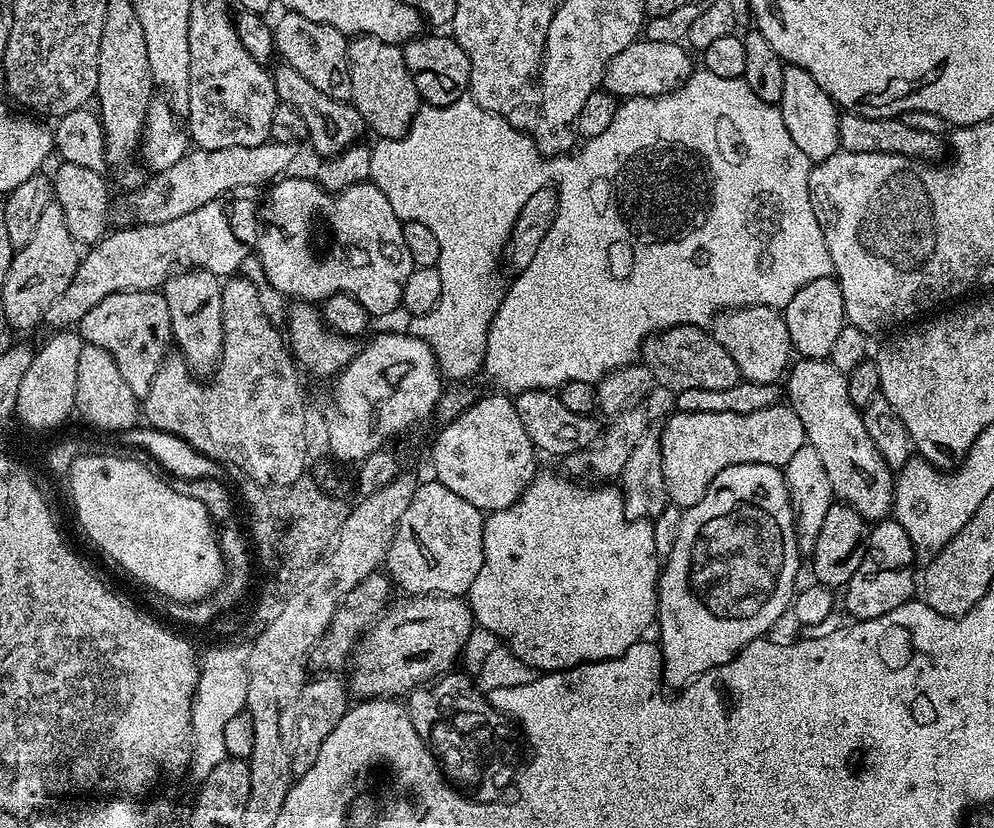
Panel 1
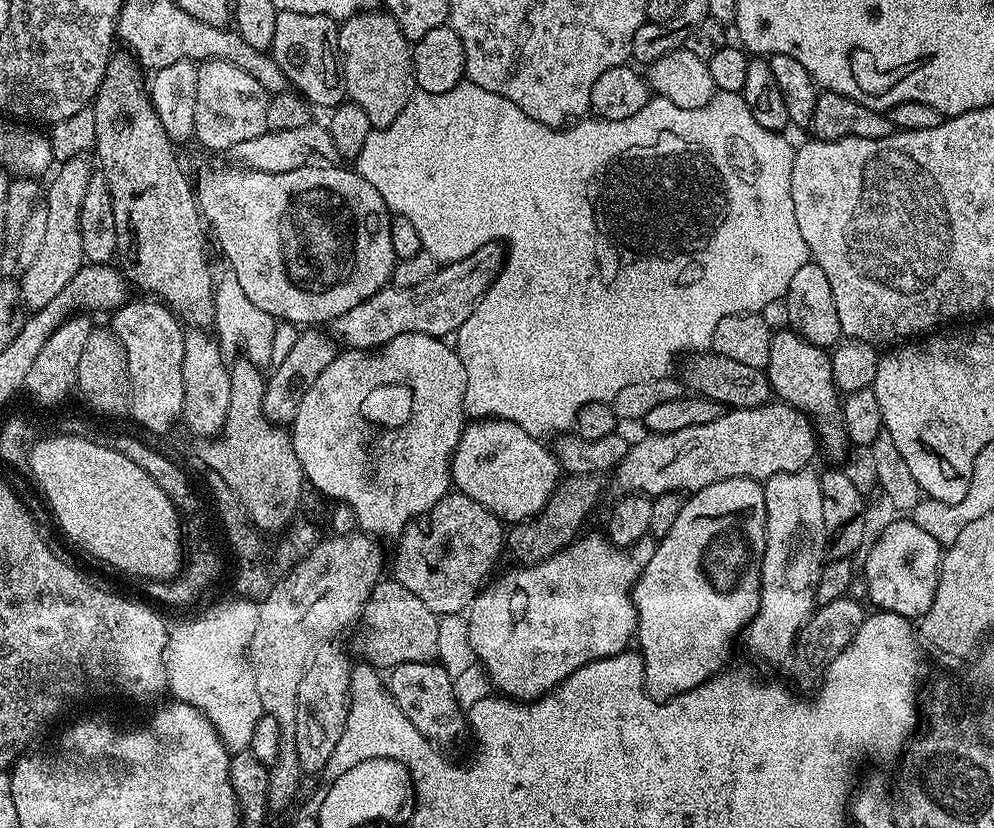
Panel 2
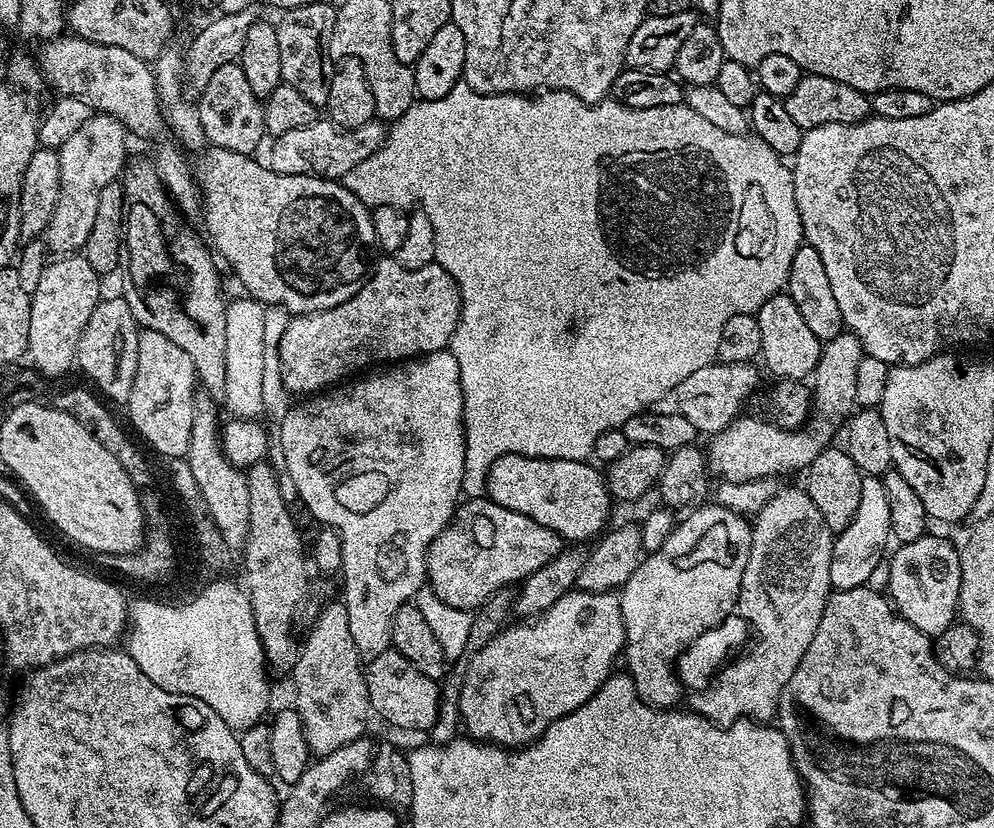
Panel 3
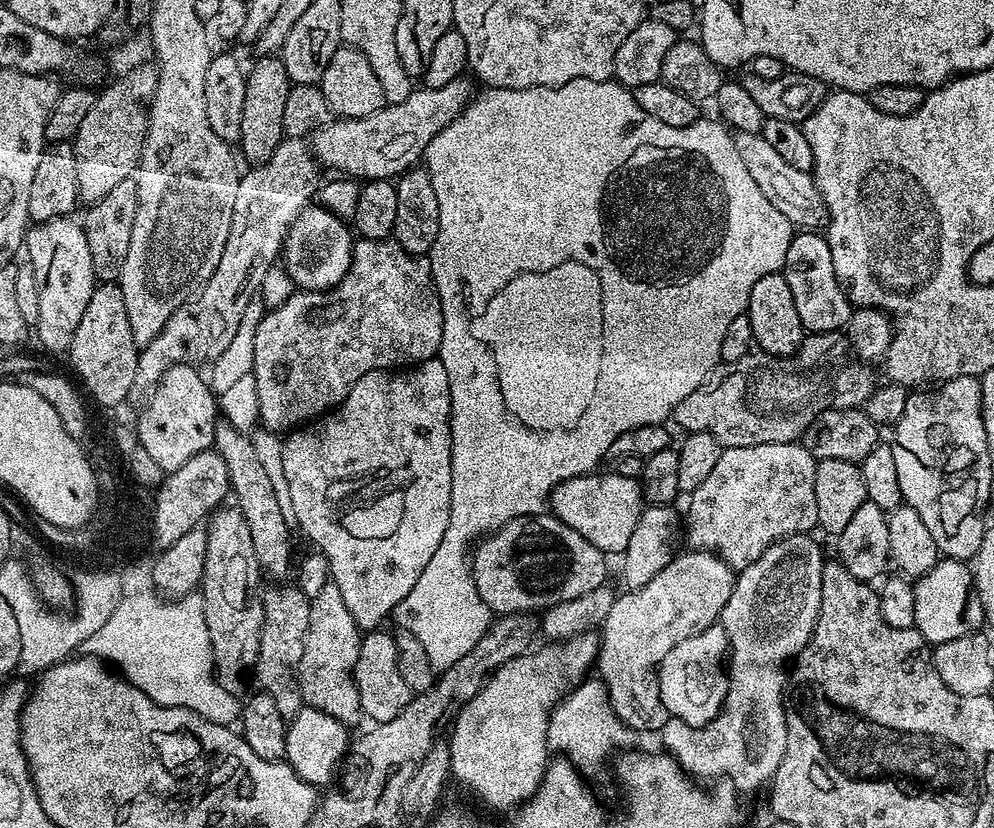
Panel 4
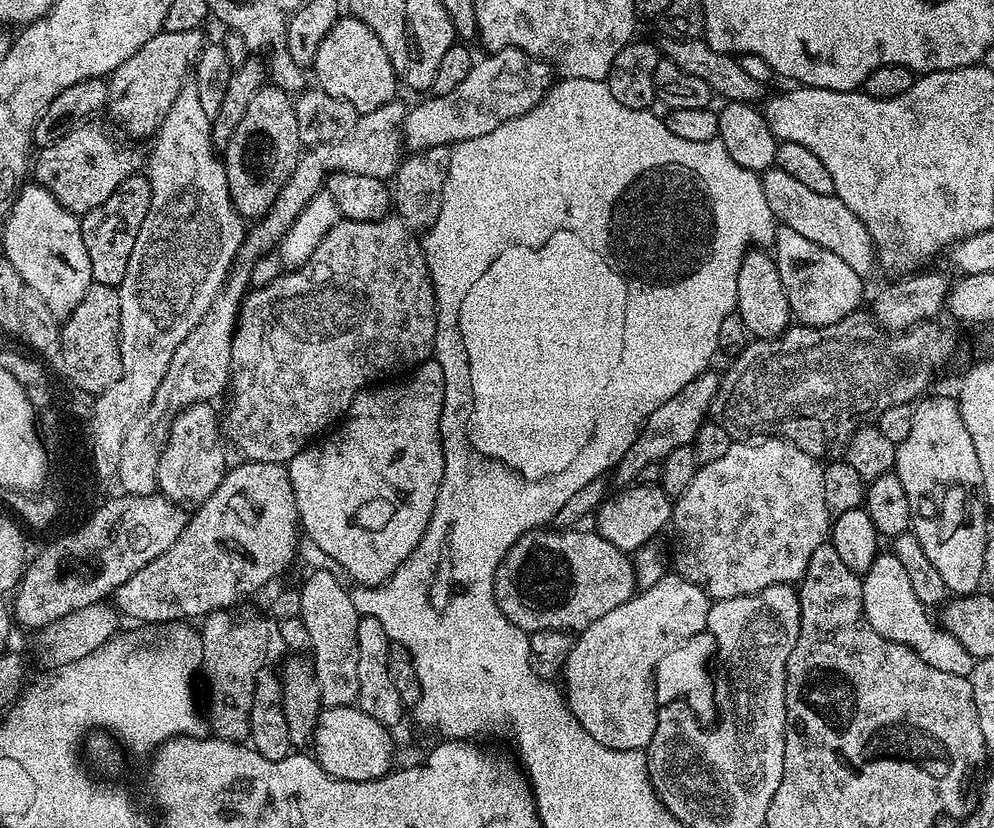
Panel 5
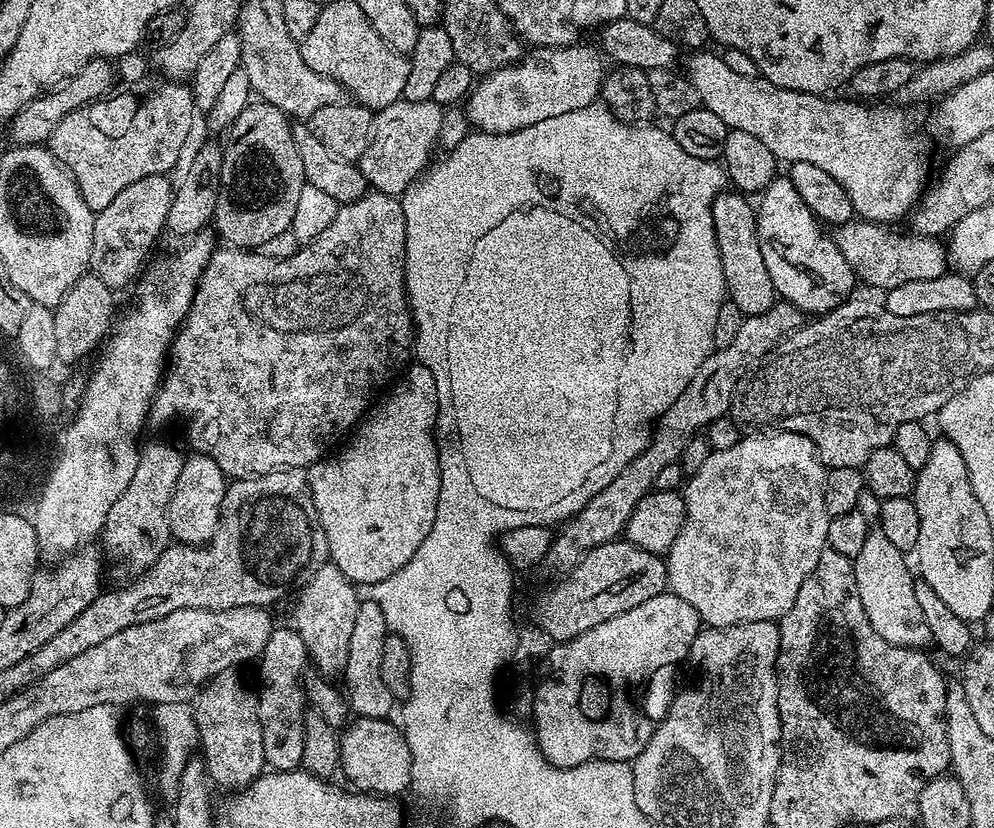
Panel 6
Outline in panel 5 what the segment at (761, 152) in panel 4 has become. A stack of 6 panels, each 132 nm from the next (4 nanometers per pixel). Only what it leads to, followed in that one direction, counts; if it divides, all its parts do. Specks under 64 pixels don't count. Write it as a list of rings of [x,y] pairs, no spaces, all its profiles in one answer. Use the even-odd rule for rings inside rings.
[[[775,166],[763,173],[762,190],[773,216],[783,227],[802,234],[802,238],[810,238],[810,242],[818,242],[818,246],[822,246],[822,250],[830,250],[830,254],[838,254],[838,258],[842,258],[842,262],[846,262],[854,274],[868,278],[878,261],[876,245],[864,223],[854,214],[854,210],[850,210],[850,206],[846,206],[846,202],[839,200],[835,194],[827,196],[815,193],[802,182],[794,182],[790,174]]]

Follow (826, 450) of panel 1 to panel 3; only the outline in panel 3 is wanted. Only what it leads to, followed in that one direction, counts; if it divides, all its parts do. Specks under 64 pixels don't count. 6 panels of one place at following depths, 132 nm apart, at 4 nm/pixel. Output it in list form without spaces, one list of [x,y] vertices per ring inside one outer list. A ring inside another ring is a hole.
[[[787,291],[772,296],[754,314],[758,330],[762,334],[760,356],[764,364],[773,372],[773,377],[782,380],[807,381],[816,371],[816,364],[822,355],[822,341],[806,326],[798,306],[789,298]]]

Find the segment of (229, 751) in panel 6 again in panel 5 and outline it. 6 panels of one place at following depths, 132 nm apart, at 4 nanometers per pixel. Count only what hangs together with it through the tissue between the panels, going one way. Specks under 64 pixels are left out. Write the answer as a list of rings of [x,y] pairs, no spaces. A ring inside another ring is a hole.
[[[228,610],[210,612],[198,631],[202,642],[202,677],[208,687],[206,719],[218,740],[244,742],[250,730],[250,706],[254,706],[254,682],[268,661],[268,628],[260,620],[235,620]]]

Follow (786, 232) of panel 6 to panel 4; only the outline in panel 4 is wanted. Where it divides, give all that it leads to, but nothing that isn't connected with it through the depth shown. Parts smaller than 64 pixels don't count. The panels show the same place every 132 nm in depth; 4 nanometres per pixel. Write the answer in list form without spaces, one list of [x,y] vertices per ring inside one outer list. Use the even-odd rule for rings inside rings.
[[[800,230],[793,235],[786,250],[782,271],[786,286],[790,286],[790,294],[794,294],[794,307],[798,310],[798,318],[802,318],[805,333],[840,332],[847,329],[854,305],[840,285],[840,279],[834,274],[834,258],[830,258],[830,246],[819,231]]]

